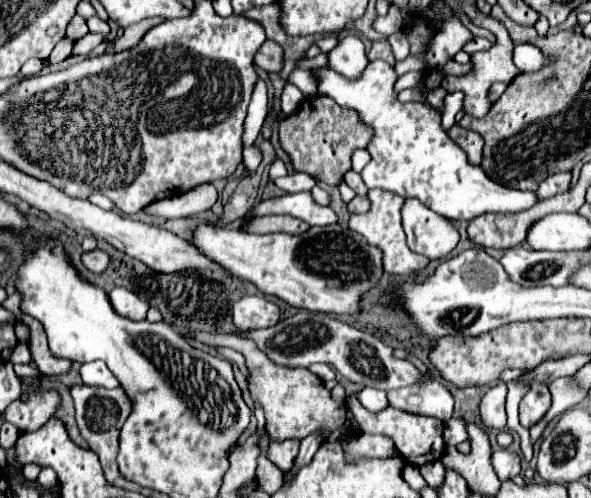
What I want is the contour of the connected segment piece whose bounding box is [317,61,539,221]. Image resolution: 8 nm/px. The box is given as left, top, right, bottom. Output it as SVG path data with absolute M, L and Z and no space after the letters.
M371 61L369 67L365 69L363 77L359 77L357 81L345 81L341 75L333 73L331 69L317 69L317 73L321 77L321 85L319 85L321 95L335 99L343 107L359 111L361 119L375 129L375 137L367 147L371 161L361 171L361 177L363 177L363 183L367 189L377 187L377 189L397 193L401 197L415 197L419 201L425 201L425 205L429 209L433 209L435 213L439 213L445 219L465 219L465 221L471 221L483 213L493 213L493 211L519 213L519 211L525 211L539 203L539 197L535 191L519 191L519 189L499 185L499 183L491 181L481 167L469 165L465 151L459 149L449 139L449 135L441 129L439 113L431 111L425 103L399 103L397 95L393 93L397 75L387 61Z

